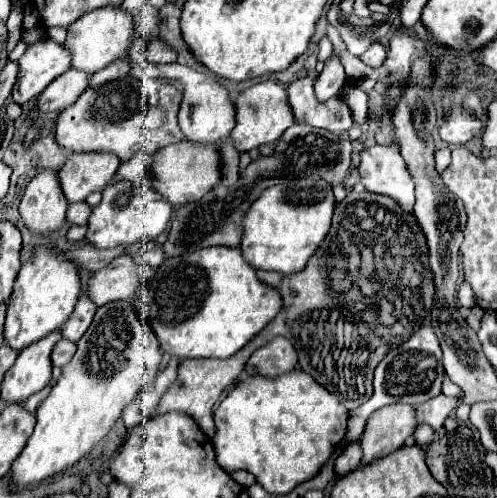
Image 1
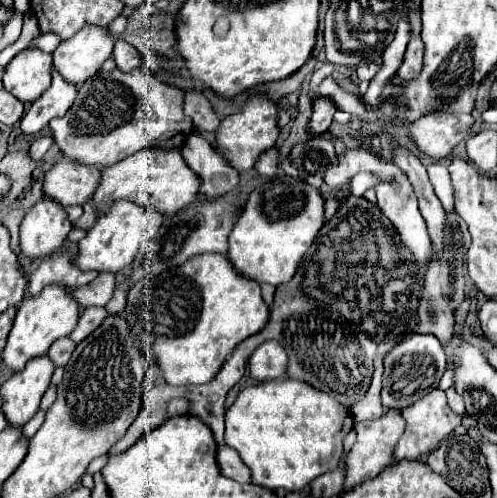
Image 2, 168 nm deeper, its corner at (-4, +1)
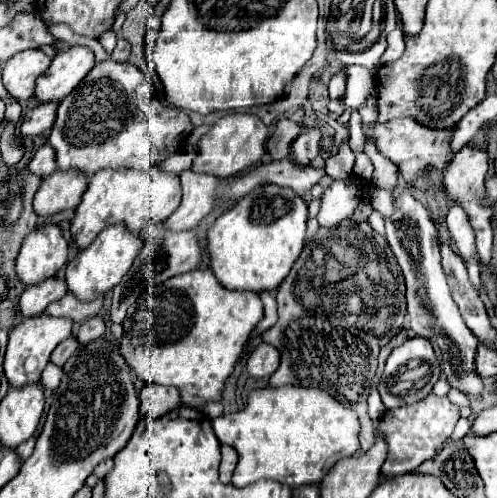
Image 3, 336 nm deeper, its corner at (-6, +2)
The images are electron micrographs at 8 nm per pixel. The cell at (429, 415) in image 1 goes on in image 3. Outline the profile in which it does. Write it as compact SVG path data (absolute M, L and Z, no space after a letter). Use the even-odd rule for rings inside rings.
M428 394L424 400L410 406L386 410L378 424L378 432L388 444L388 456L382 464L382 476L394 478L406 472L416 472L416 468L424 460L430 460L438 454L442 444L450 438L458 418L458 406L454 406L448 398L440 398L436 394Z

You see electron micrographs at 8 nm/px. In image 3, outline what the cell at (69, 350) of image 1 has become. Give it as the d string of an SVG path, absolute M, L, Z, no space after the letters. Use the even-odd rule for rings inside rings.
M68 338L68 340L60 342L60 344L54 348L50 362L62 368L62 366L66 364L66 360L68 360L68 358L70 358L70 356L76 352L76 348L78 348L78 342L76 342L76 338Z

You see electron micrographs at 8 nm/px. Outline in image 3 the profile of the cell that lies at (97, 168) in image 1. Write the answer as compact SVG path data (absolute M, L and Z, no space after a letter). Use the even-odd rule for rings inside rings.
M58 170L42 180L34 196L34 212L38 216L52 216L68 208L74 210L86 186L88 176L84 176L80 170L68 170L68 172Z

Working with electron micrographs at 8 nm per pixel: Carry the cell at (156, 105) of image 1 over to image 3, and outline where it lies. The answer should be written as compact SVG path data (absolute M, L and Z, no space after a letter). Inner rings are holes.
M108 58L98 62L58 104L48 144L56 152L60 170L78 168L86 176L92 176L104 168L132 168L142 160L162 162L178 152L190 132L192 124L188 114L176 106L164 106L152 94L146 76L136 66Z

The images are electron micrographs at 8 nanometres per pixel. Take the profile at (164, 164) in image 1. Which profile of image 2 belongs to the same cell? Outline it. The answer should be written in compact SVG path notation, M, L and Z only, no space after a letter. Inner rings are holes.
M154 147L154 149L142 149L130 155L128 159L114 163L112 167L104 167L100 185L92 201L100 213L106 213L110 203L114 203L116 199L128 199L144 207L152 207L164 215L170 215L188 207L196 199L196 195L200 195L200 185L202 179L188 167L178 149Z

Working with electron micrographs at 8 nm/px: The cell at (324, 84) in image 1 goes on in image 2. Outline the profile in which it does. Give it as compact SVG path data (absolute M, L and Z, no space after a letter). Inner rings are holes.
M316 97L314 99L314 113L310 117L310 125L308 127L314 133L328 131L334 113L336 113L336 105L334 105L334 101L330 97Z

